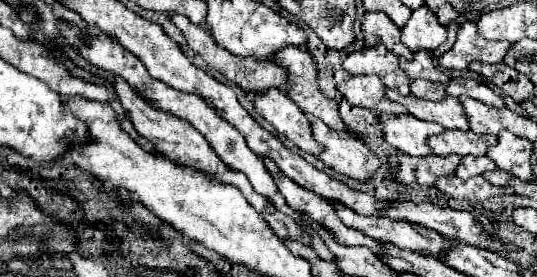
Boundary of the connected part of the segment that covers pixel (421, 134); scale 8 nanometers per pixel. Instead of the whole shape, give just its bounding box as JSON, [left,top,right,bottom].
[379,114,445,156]

